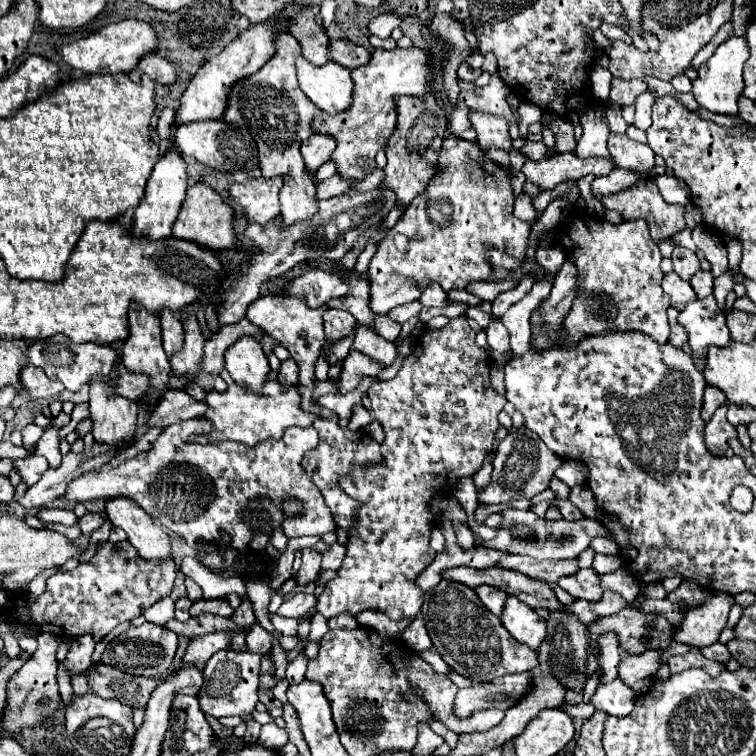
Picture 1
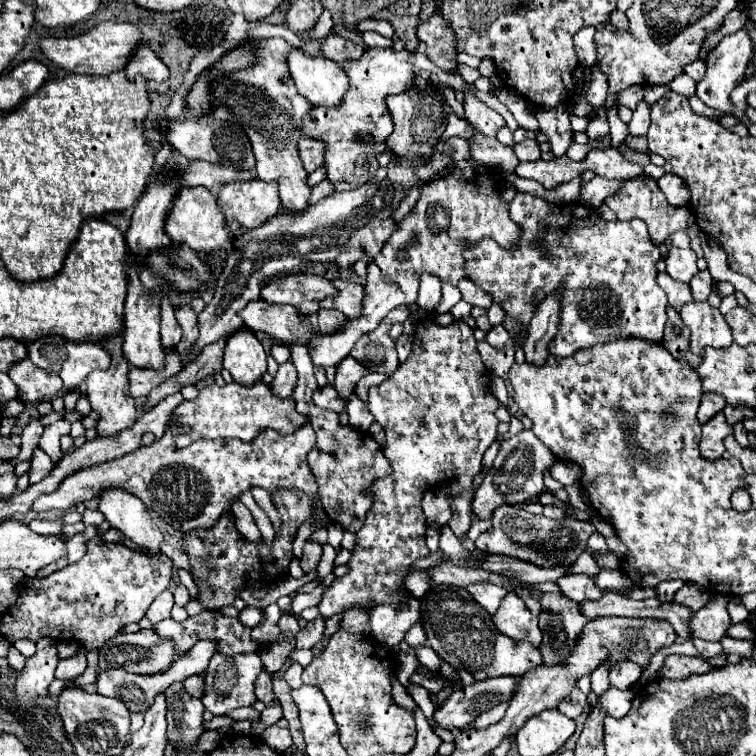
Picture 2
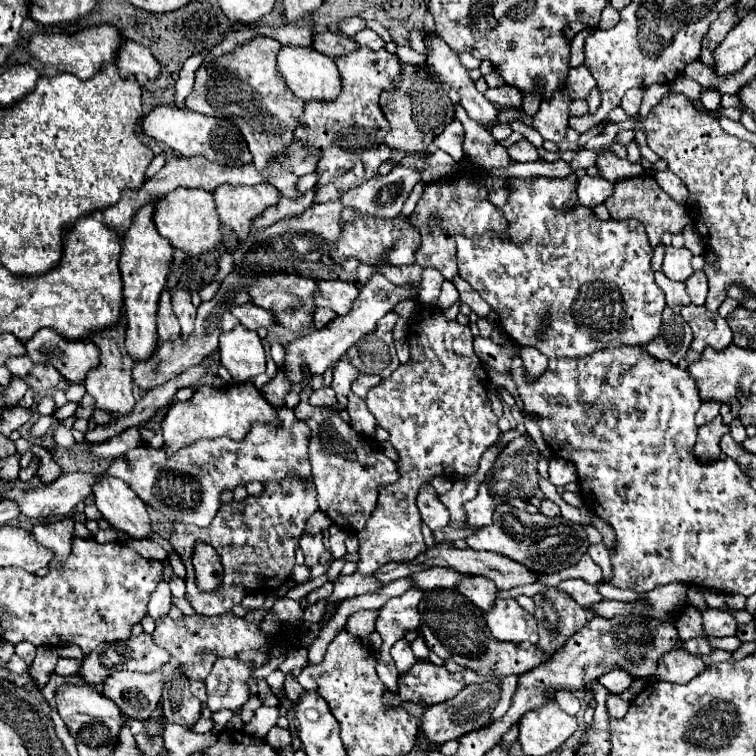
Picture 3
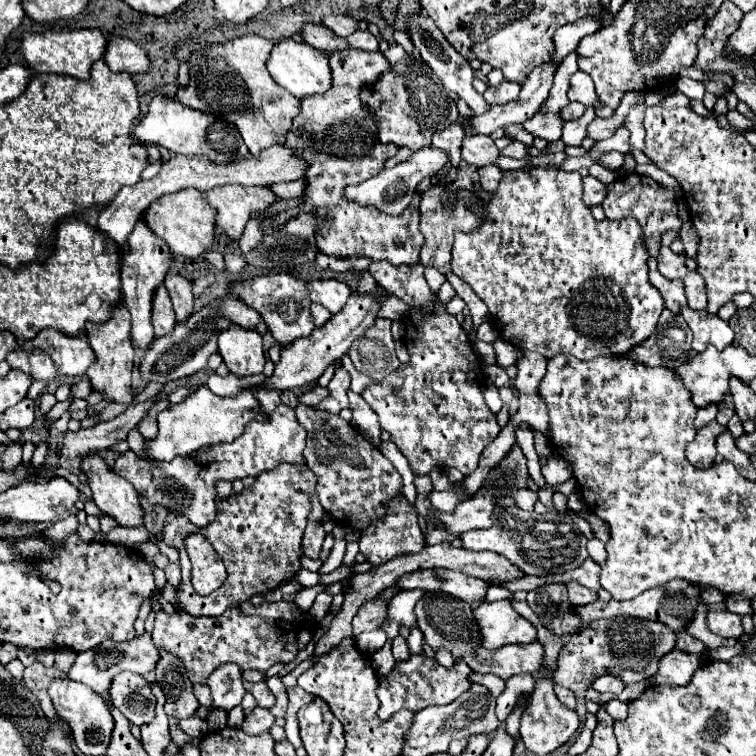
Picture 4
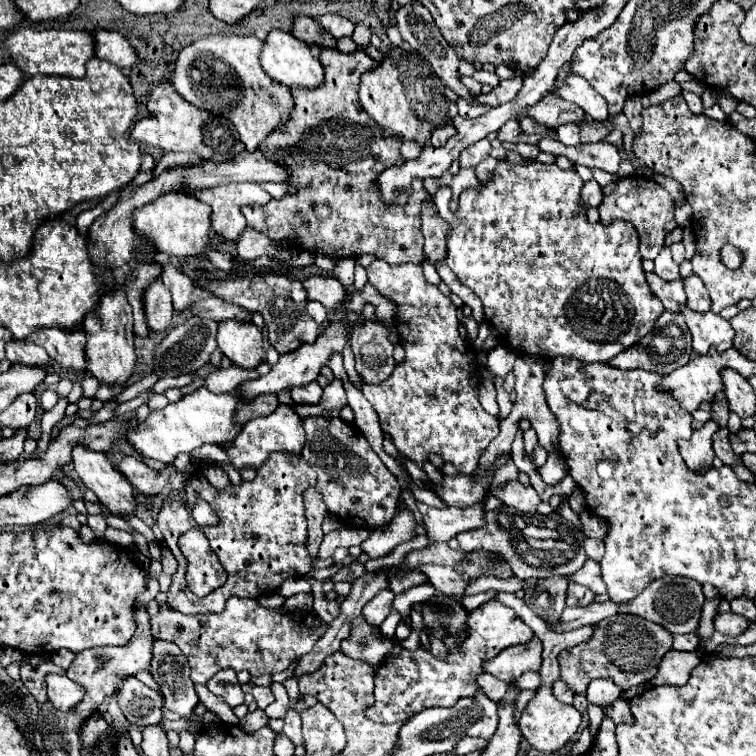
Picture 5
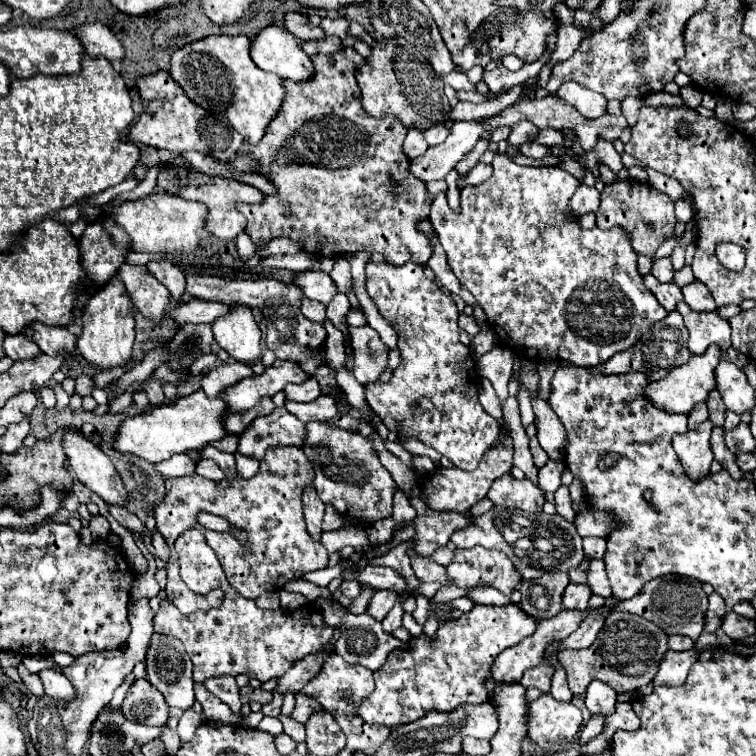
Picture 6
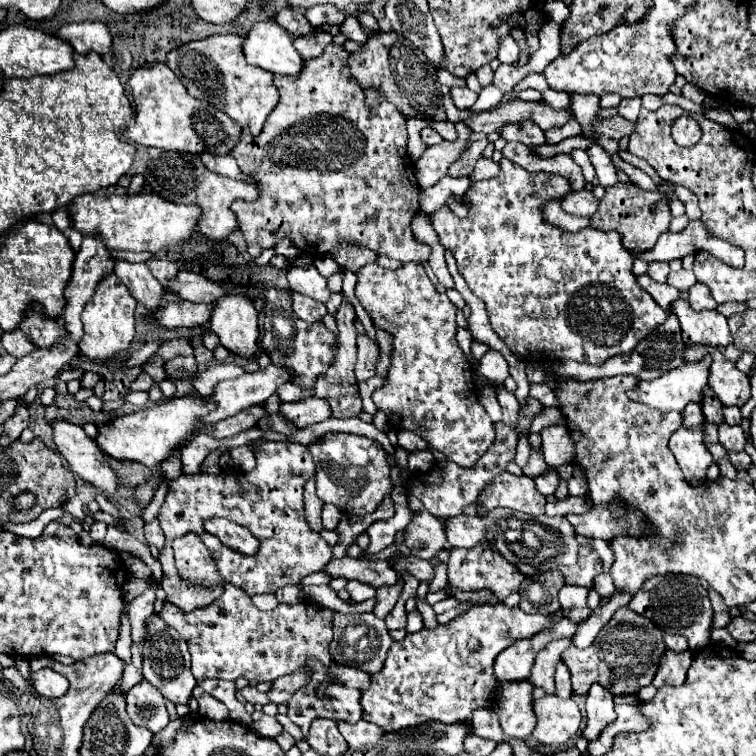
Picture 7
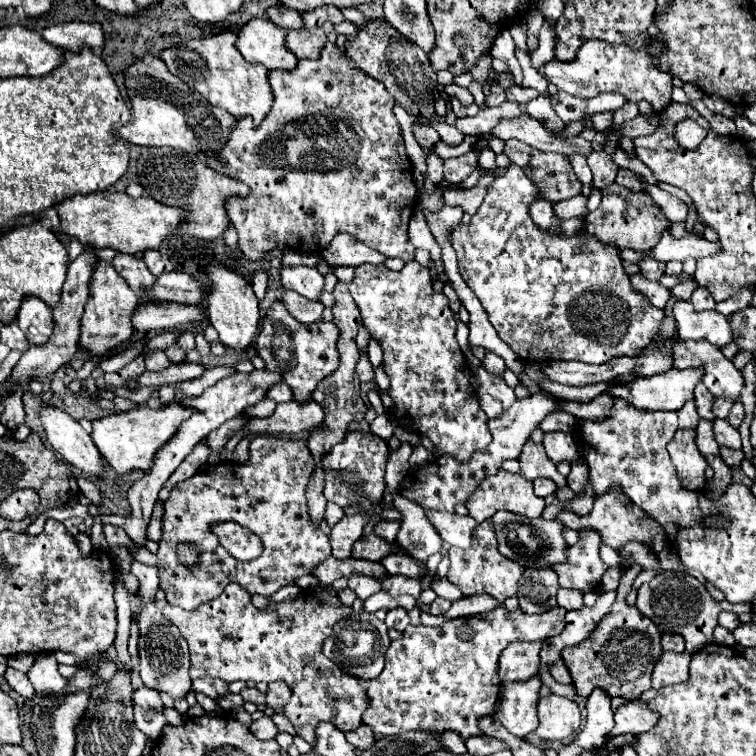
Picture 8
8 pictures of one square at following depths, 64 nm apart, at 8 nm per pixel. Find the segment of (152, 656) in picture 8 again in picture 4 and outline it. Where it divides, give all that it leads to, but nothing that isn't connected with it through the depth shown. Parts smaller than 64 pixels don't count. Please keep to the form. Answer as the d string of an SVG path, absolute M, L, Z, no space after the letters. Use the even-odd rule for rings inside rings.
M160 648L160 656L162 658L160 658L154 674L156 674L156 680L160 680L160 686L166 694L164 712L176 720L196 716L196 710L200 704L198 704L196 696L192 694L192 682L188 680L186 672L184 672L184 664L180 662L178 656L174 656L162 648Z

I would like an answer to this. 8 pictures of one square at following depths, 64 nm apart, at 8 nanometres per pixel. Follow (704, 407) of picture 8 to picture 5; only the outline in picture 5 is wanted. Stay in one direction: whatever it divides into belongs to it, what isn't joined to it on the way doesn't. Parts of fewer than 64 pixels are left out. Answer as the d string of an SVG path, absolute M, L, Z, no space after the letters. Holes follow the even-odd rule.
M718 392L712 402L712 420L716 420L720 424L720 428L724 428L728 424L728 416L730 416L728 400L726 400L724 392Z

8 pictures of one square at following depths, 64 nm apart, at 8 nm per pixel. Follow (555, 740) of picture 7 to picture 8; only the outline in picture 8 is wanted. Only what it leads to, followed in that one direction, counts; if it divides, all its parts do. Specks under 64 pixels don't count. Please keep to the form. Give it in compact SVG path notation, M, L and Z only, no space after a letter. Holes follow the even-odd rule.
M546 696L538 700L540 726L536 734L542 740L570 740L580 728L580 708L564 696Z

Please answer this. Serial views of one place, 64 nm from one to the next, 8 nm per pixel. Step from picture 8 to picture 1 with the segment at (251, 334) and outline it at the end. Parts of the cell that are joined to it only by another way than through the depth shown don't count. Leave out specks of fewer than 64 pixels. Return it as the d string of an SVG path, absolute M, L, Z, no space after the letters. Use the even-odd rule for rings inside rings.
M244 336L240 342L232 344L226 350L224 358L226 370L236 384L260 392L260 388L264 388L264 384L268 382L268 358L262 352L262 346L252 336Z

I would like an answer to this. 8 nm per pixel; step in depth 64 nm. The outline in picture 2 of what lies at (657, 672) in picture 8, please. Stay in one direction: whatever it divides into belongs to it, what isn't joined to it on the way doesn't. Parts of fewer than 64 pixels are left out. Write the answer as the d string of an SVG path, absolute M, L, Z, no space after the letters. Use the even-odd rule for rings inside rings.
M668 656L660 670L662 678L686 678L690 674L706 674L714 666L702 656Z

